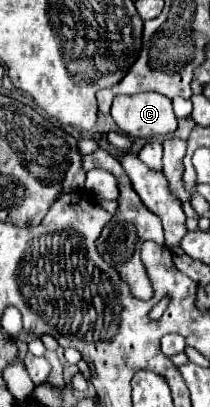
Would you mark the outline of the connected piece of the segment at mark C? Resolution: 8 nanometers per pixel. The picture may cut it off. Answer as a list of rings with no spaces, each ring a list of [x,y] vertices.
[[[136,93],[118,95],[112,103],[112,119],[118,129],[132,137],[152,137],[168,135],[176,129],[176,115],[172,101],[160,93]]]

